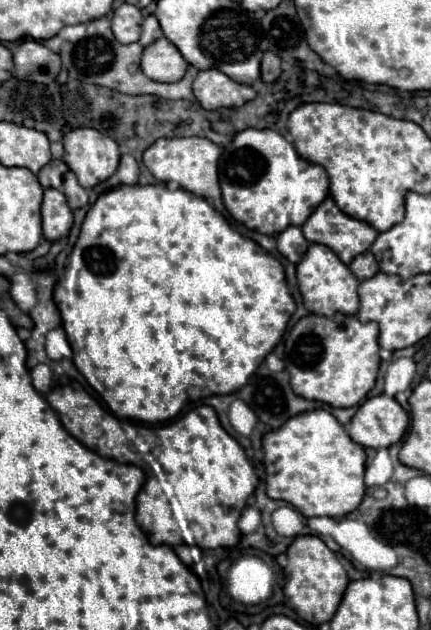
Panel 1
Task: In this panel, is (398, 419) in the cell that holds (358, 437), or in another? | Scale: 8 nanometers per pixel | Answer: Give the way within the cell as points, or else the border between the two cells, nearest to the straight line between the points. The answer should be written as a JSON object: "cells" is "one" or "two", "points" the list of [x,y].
{"cells":"one","points":[[394,436]]}

